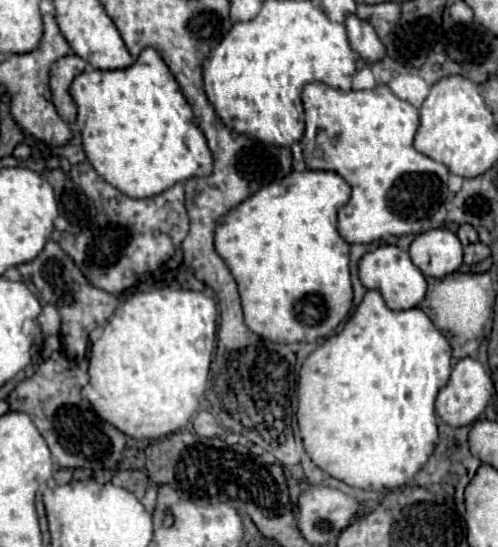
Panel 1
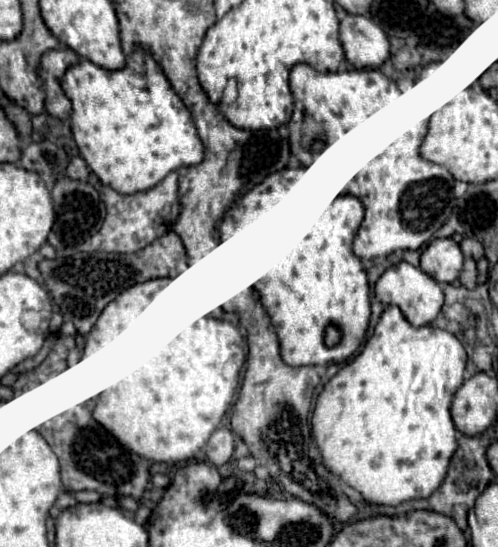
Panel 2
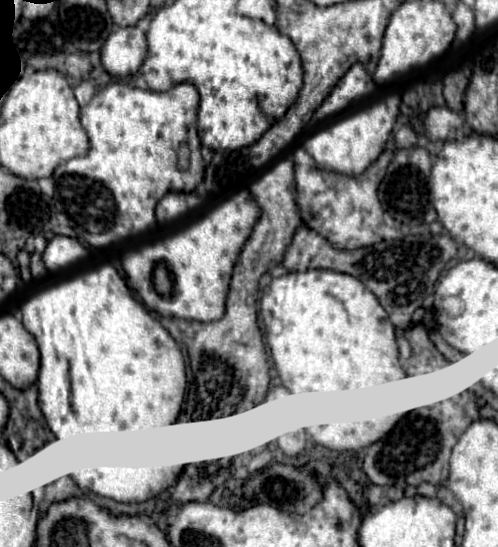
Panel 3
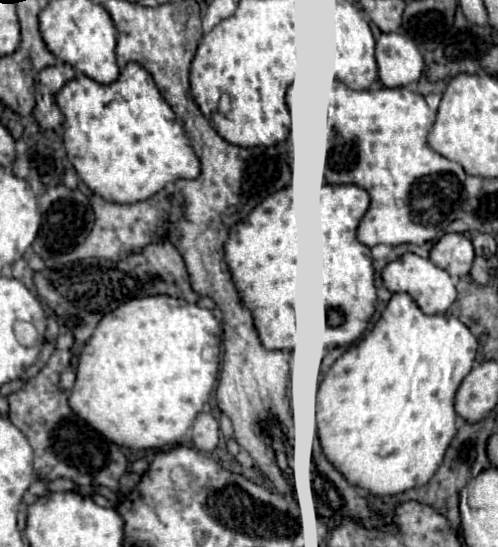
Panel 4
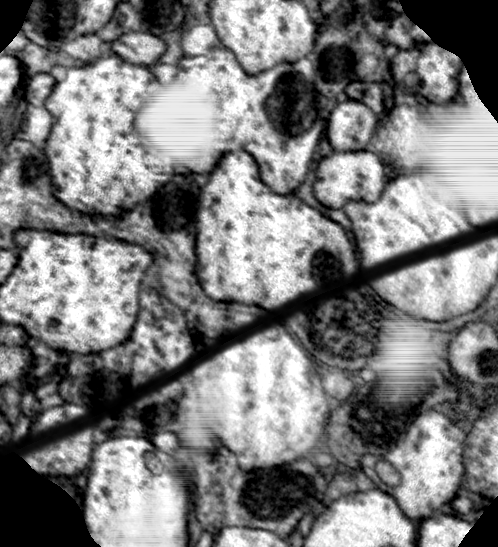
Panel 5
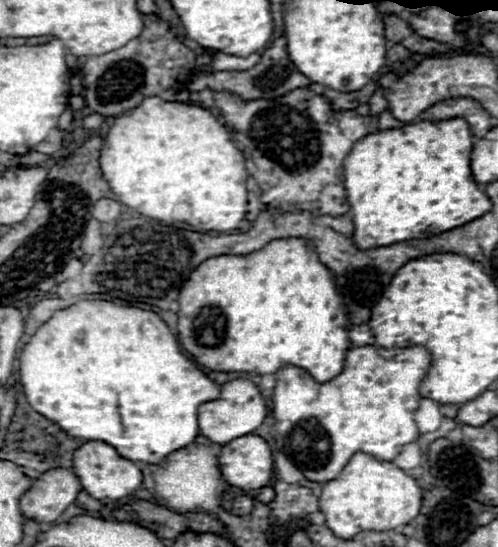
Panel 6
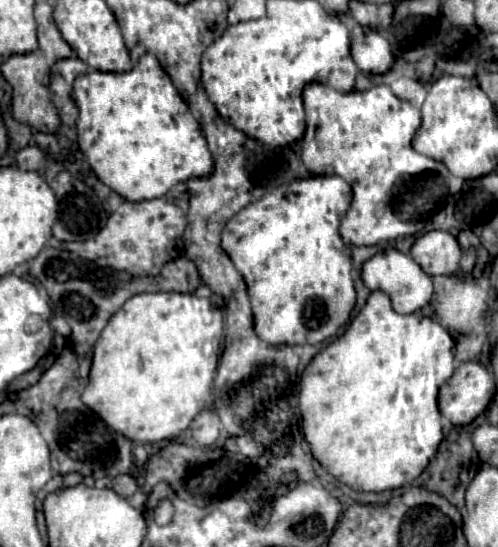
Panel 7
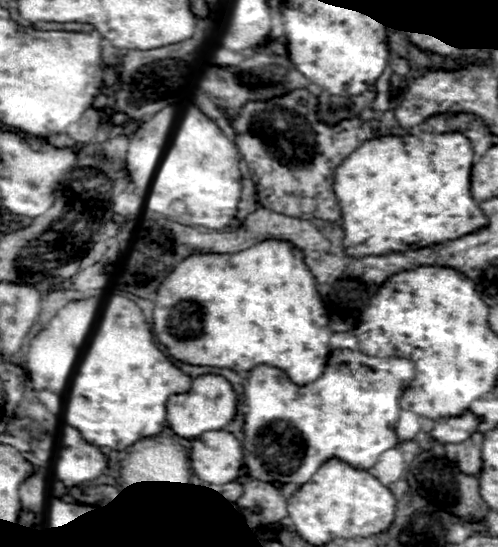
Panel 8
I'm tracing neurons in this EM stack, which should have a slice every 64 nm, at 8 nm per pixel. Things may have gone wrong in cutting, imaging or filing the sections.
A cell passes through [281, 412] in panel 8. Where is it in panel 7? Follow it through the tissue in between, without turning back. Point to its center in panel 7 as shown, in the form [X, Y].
[364, 137]

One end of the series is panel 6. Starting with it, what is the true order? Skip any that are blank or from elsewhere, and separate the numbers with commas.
6, 8, 1, 5, 7, 3, 2, 4

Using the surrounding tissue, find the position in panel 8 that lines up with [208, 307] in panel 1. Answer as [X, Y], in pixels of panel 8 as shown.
[215, 224]

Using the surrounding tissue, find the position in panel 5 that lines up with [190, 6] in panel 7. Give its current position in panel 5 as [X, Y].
[4, 171]

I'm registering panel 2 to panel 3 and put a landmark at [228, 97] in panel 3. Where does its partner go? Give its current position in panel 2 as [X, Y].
[261, 80]

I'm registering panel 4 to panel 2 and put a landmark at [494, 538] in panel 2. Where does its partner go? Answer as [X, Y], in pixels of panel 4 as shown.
[487, 525]

